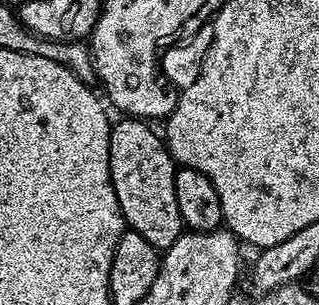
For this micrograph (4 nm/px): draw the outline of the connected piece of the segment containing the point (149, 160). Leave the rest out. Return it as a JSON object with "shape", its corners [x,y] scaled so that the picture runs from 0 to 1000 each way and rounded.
{"shape":[[[376,384],[351,403],[345,436],[345,580],[357,633],[370,646],[392,734],[411,754],[445,764],[470,803],[520,816],[580,754],[558,698],[558,646],[545,636],[545,580],[558,538],[527,498],[524,466],[473,430],[455,393]]]}

